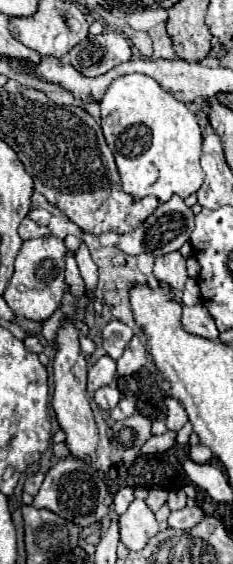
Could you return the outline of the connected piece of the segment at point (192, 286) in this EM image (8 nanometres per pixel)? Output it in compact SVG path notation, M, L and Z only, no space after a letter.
M188 278L186 282L186 288L184 288L184 294L182 294L182 304L186 306L196 306L202 302L202 296L200 296L200 290L198 290L198 284L196 280Z

